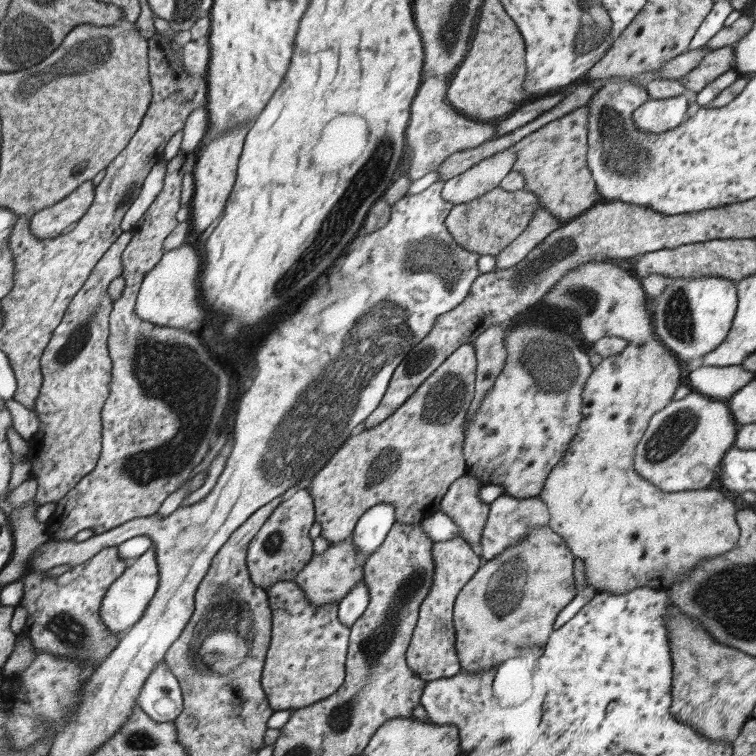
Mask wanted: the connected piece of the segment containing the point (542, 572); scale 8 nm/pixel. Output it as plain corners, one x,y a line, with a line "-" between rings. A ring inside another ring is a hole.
540,526
532,528
518,544
482,563
453,606
456,652
463,673
490,671
520,656
522,650
546,644
558,614
578,594
574,557
559,534

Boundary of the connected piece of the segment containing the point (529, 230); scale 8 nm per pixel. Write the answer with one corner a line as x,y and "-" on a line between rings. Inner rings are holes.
542,208
535,216
530,224
526,226
526,230
516,238
507,248
496,255
495,270
506,270
510,266
522,262
538,244
541,244
547,236
558,226
560,219
556,219
549,214
546,208

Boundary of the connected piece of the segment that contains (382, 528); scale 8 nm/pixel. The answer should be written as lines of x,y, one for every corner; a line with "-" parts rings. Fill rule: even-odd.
378,504
364,512
350,537
363,560
378,550
395,522
396,512
392,504

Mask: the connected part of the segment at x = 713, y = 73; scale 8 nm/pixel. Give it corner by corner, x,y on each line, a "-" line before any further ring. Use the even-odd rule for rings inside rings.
734,45
708,51
680,81
691,95
697,95
718,76
733,69
734,59

